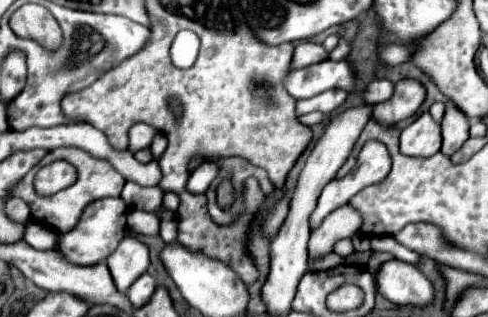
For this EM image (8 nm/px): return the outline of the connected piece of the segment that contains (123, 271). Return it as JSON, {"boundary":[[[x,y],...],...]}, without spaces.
{"boundary":[[[126,235],[118,249],[106,259],[106,265],[118,291],[126,291],[142,273],[148,271],[148,247],[134,235]]]}

